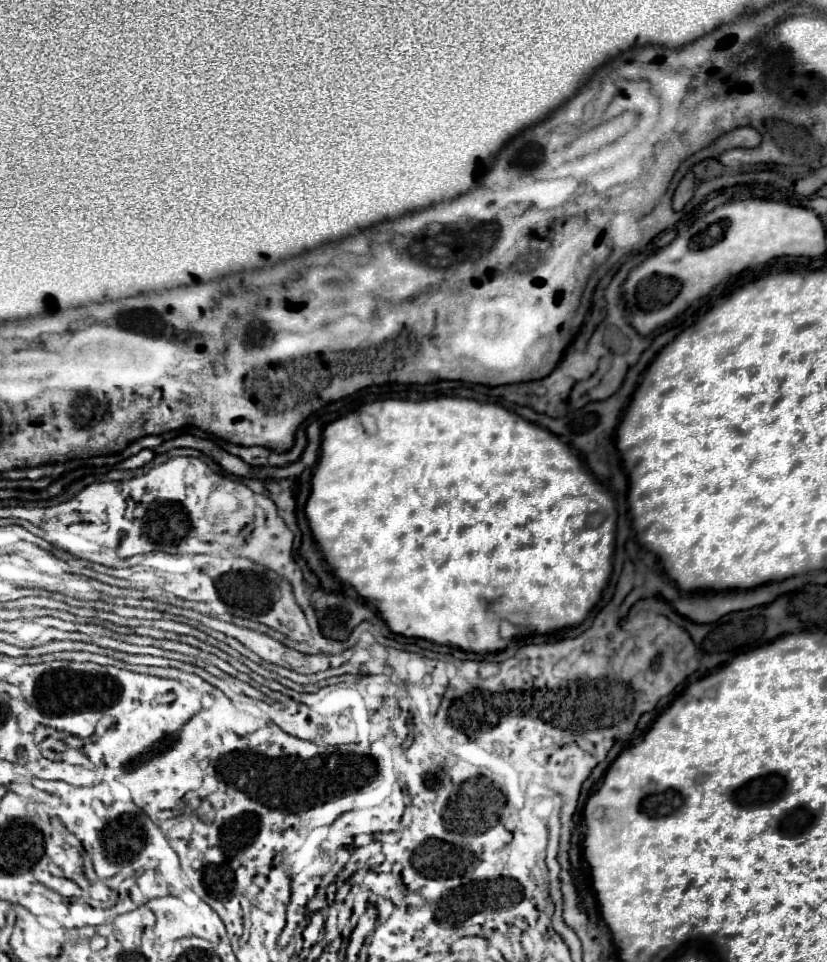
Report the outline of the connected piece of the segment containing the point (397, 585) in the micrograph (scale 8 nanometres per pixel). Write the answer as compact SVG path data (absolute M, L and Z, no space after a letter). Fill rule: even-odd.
M451 396L421 401L388 399L371 402L363 405L358 414L348 414L328 424L322 432L320 460L312 476L312 494L306 504L306 516L314 538L338 580L350 584L368 604L380 610L392 632L436 644L450 644L478 654L506 648L506 644L498 644L496 618L512 624L516 622L530 634L552 634L554 630L572 628L586 620L612 574L612 546L618 516L606 516L606 512L616 512L614 494L604 484L596 482L594 474L582 464L580 454L556 434L524 420L500 404ZM366 414L374 416L376 434L366 432Z

